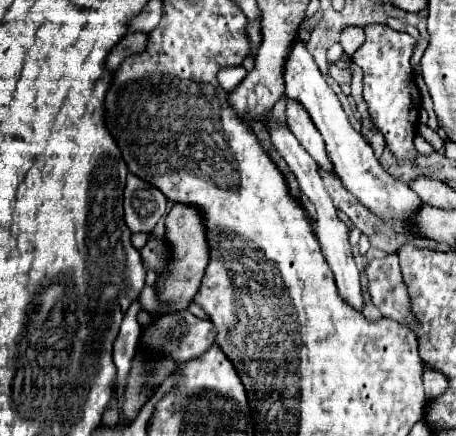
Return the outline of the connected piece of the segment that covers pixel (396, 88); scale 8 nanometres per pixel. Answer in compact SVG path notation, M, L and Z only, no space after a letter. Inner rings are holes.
M369 24L365 28L367 40L353 54L353 62L363 70L363 98L369 106L371 120L383 132L389 150L399 158L415 158L417 150L413 146L413 136L417 128L417 118L421 110L421 94L413 82L413 68L409 64L415 38L407 32L395 32L389 26Z

